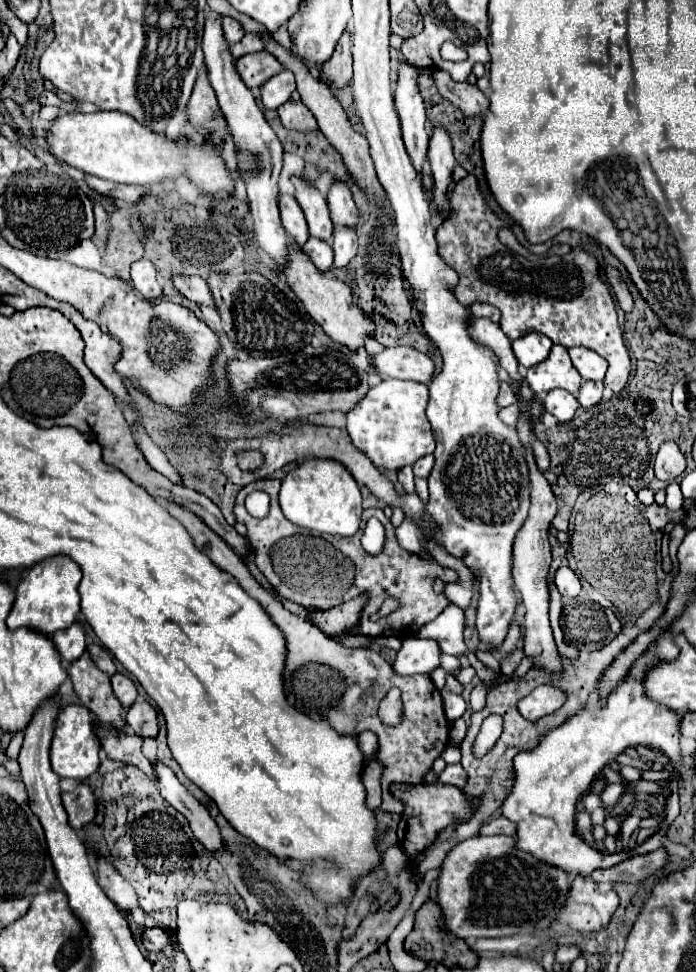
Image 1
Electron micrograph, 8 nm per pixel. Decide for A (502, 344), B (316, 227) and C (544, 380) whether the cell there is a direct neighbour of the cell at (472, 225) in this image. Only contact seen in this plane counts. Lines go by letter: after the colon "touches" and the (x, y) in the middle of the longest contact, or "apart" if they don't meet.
A: touches (504, 333)
B: apart
C: touches (561, 345)

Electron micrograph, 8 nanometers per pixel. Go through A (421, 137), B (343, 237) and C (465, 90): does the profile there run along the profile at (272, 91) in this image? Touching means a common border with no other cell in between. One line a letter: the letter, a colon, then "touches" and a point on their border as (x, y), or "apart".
A: apart
B: apart
C: apart

